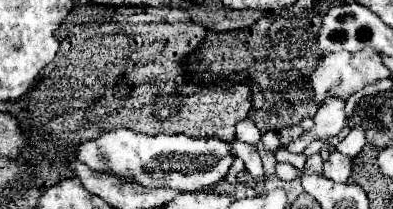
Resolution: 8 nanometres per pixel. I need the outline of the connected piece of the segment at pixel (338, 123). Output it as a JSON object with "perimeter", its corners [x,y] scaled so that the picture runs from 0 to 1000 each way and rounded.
{"perimeter":[[[837,455],[796,569],[802,569],[802,608],[791,627],[781,627],[766,665],[725,694],[735,732],[771,732],[771,713],[802,665],[852,656],[878,608],[878,474]]]}

